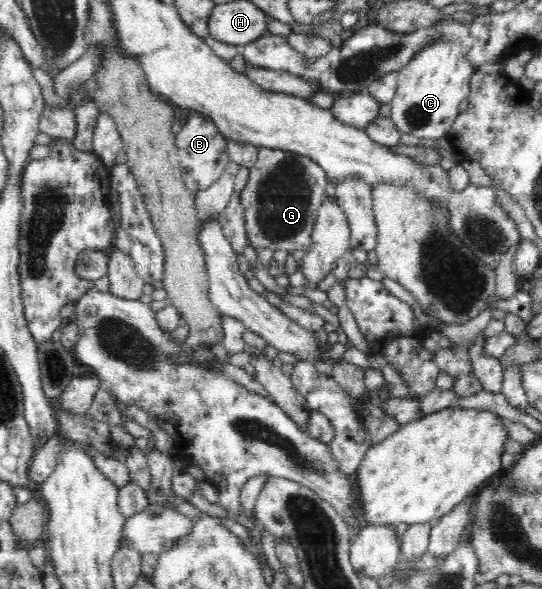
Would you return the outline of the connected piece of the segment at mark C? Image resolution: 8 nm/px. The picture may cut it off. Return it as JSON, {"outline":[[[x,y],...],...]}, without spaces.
{"outline":[[[435,41],[397,71],[398,86],[390,101],[390,119],[401,134],[432,140],[448,136],[459,115],[461,101],[469,95],[471,75],[476,72],[466,53],[459,41]]]}

